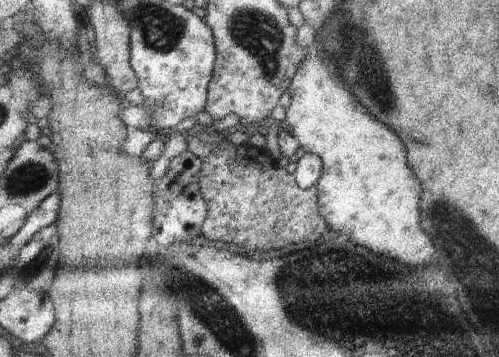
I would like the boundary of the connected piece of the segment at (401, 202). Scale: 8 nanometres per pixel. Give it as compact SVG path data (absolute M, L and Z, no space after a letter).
M313 42L309 47L309 56L300 66L288 94L292 103L286 109L286 119L283 126L295 138L305 153L312 153L323 160L323 175L318 183L320 214L335 234L349 236L355 244L361 244L375 252L385 260L393 260L403 268L415 268L417 274L427 274L437 268L437 248L423 230L419 200L421 200L421 182L415 178L409 162L407 148L401 138L375 120L361 102L345 88L345 84L337 76L337 66L329 60L323 44Z

